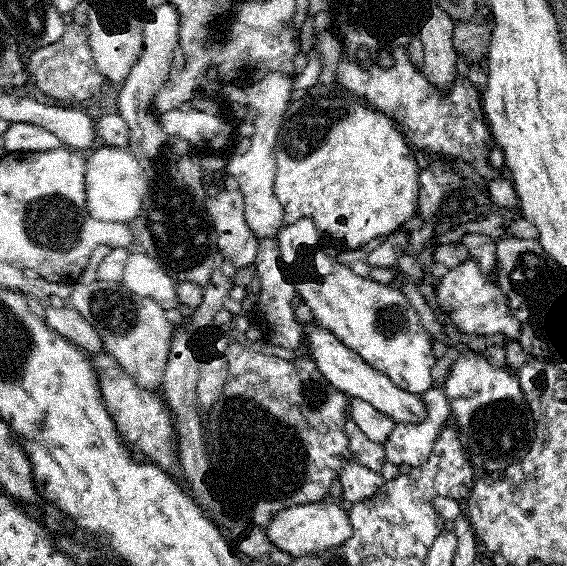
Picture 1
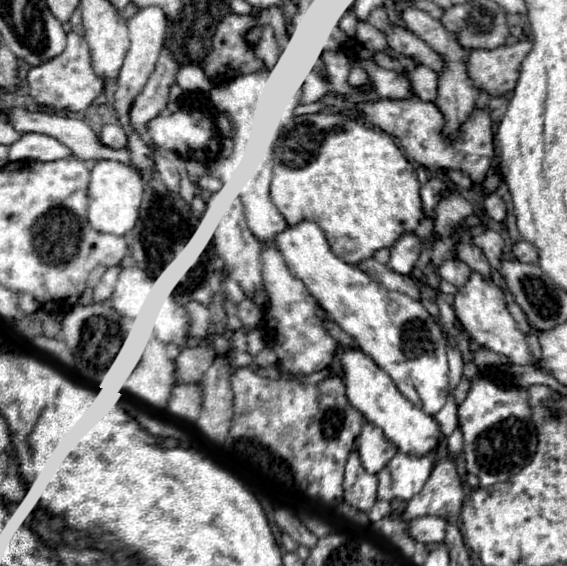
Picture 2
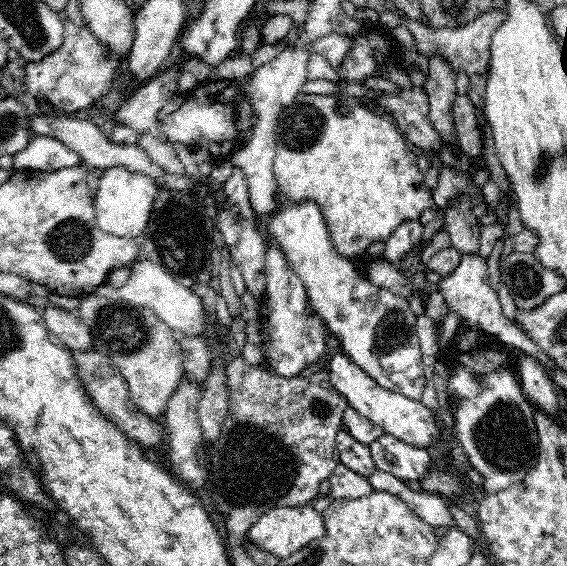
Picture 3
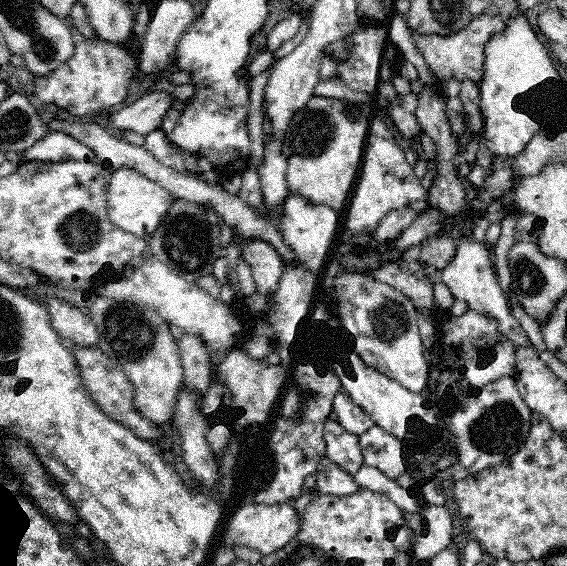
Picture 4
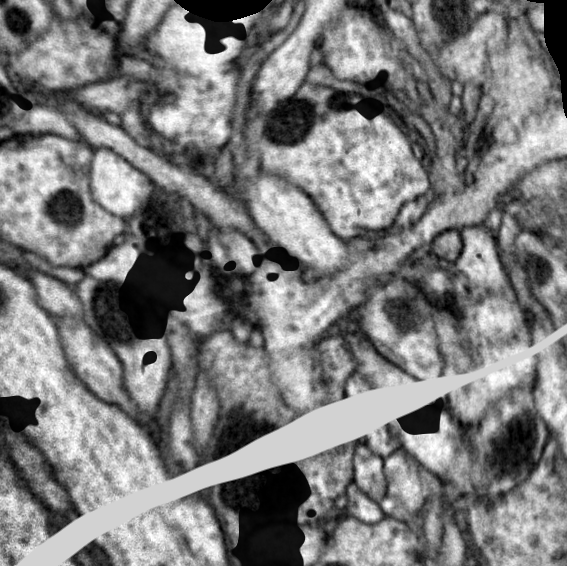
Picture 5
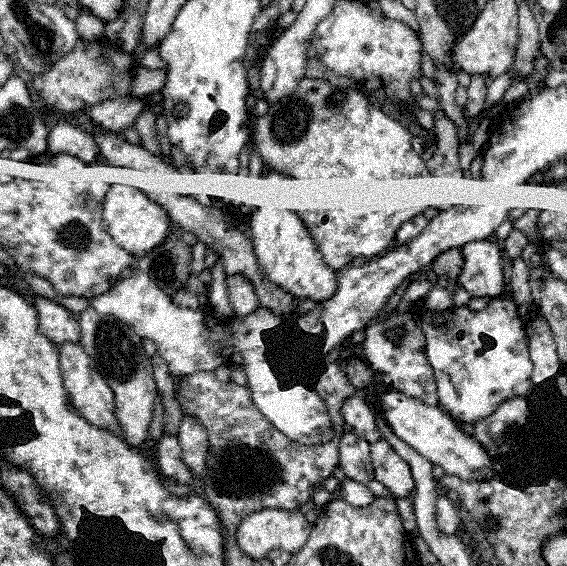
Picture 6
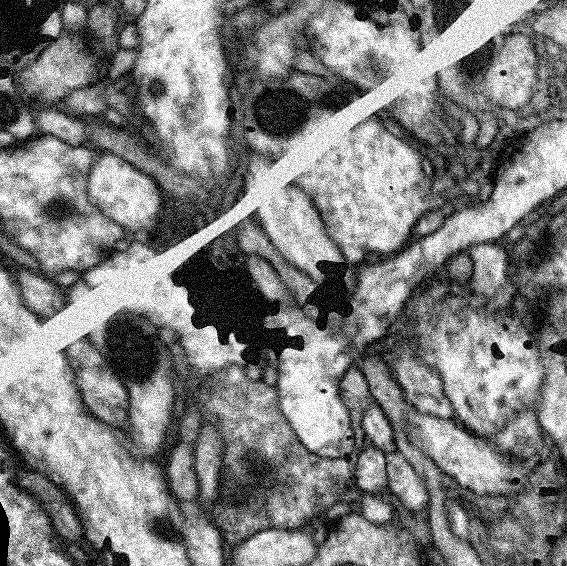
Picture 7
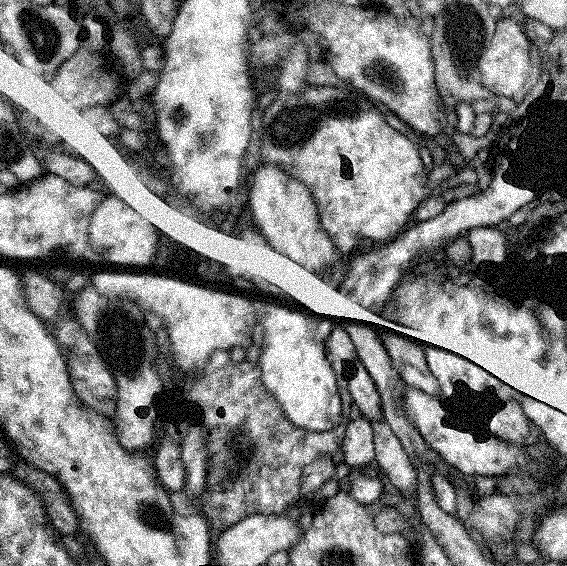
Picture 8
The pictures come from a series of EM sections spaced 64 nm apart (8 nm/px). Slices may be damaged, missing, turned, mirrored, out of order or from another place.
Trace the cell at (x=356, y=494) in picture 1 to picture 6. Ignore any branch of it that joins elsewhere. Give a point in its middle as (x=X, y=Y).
(x=354, y=493)

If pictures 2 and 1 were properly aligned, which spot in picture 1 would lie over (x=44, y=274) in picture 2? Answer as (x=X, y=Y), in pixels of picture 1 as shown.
(x=42, y=252)

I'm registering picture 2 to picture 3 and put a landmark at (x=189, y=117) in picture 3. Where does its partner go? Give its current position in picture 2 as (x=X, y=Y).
(x=174, y=125)

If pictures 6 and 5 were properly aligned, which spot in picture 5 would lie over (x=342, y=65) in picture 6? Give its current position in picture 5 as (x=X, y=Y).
(x=346, y=69)

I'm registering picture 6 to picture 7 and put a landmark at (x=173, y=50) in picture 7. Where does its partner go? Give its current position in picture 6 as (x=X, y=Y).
(x=200, y=77)

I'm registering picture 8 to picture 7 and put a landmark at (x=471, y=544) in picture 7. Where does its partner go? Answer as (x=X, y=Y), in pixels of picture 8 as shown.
(x=461, y=520)

